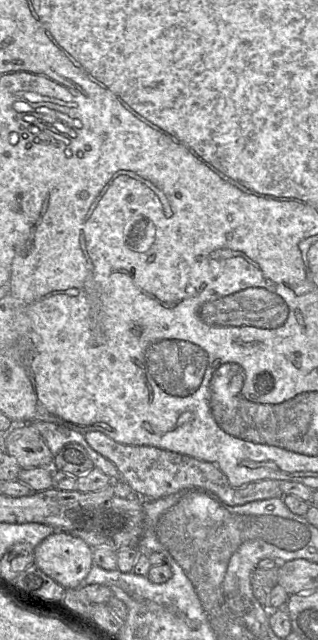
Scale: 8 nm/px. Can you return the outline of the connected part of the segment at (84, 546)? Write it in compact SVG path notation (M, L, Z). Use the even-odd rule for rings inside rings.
M55 531L34 547L34 564L65 589L76 589L94 564L93 548L79 537Z

